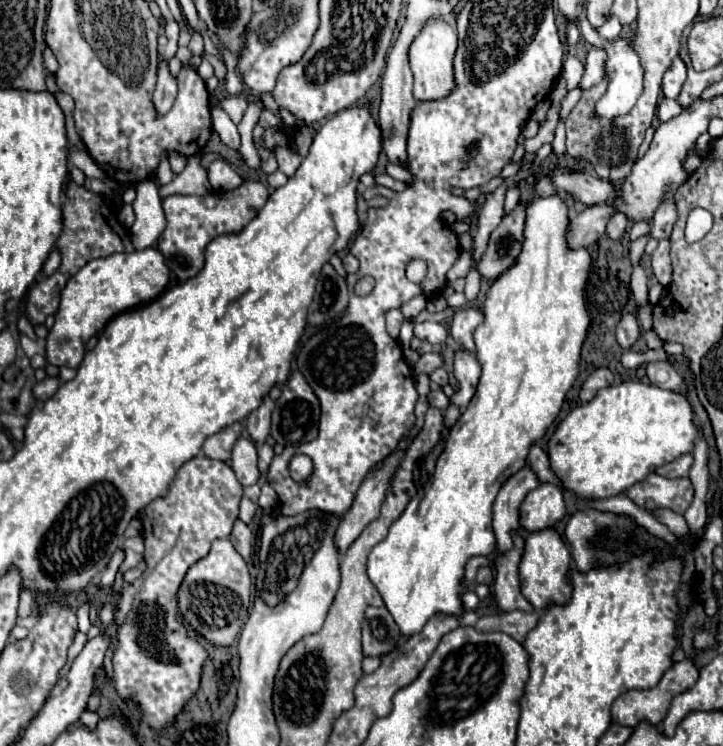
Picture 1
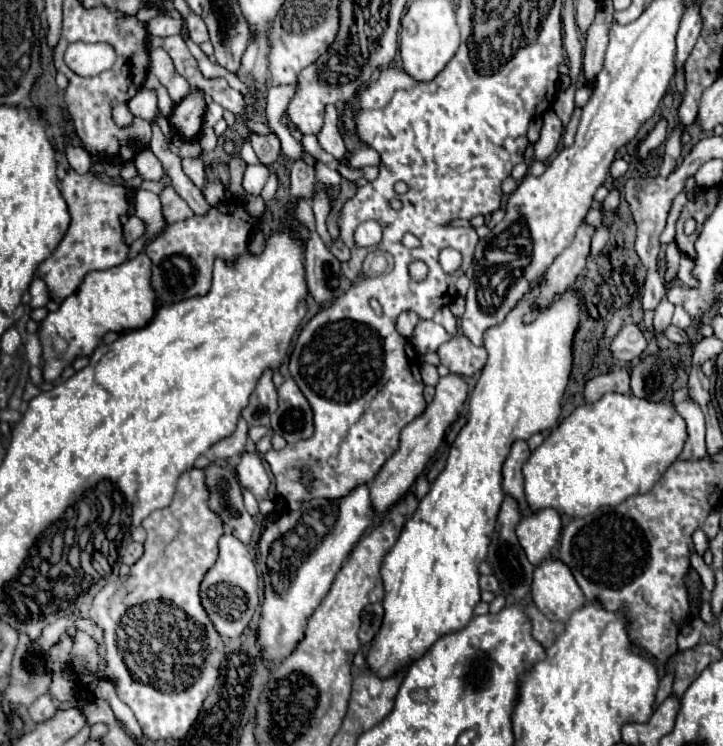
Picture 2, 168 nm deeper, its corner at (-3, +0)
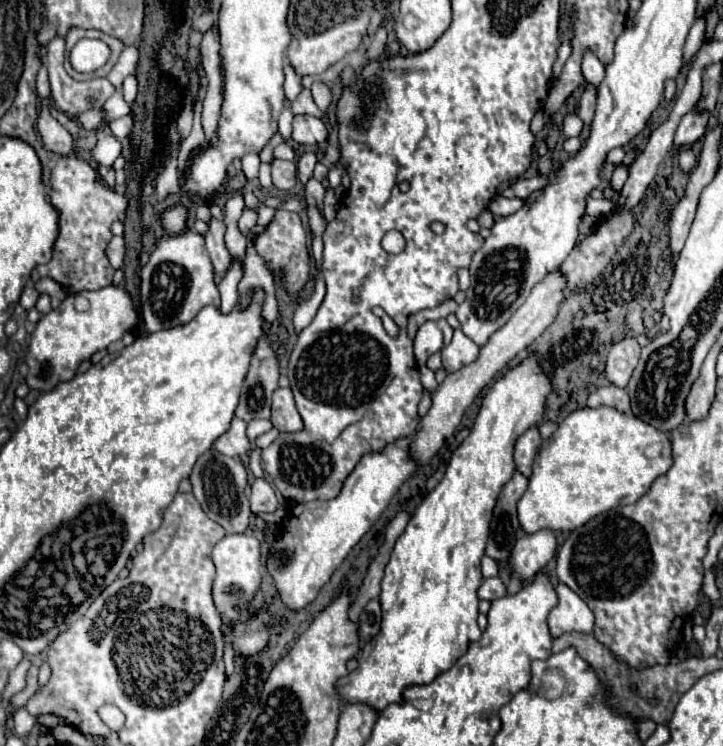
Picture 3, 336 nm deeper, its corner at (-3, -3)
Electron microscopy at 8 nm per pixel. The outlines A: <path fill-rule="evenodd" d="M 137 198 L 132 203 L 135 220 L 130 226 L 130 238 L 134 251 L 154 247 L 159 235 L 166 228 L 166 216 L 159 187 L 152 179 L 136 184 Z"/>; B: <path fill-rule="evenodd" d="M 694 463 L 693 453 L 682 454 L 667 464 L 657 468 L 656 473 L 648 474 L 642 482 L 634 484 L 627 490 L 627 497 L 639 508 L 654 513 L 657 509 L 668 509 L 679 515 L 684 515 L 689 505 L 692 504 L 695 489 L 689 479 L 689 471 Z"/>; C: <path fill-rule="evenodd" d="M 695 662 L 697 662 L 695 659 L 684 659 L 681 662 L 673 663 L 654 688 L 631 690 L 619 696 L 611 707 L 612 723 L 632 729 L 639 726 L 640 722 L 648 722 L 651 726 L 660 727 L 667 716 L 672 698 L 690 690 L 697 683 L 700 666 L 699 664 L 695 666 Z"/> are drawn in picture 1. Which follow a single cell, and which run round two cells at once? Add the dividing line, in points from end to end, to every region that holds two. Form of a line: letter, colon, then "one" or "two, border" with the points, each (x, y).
A: one
B: two, border (656, 473), (665, 477), (687, 477)
C: one

